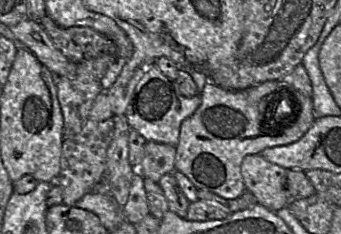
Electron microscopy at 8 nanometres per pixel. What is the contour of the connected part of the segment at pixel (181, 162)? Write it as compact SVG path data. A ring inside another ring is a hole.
M282 79L266 81L245 90L224 89L208 82L199 96L201 103L198 109L180 126L179 140L175 146L175 171L184 174L198 190L208 190L225 199L235 199L246 191L241 174L241 163L247 155L259 154L267 148L296 142L305 135L317 118L313 110L312 97L291 91L289 85ZM285 94L295 96L302 109L299 109L298 113L294 112L290 119L278 128L278 124L272 121L276 111L275 101L280 95L279 98L283 104Z

